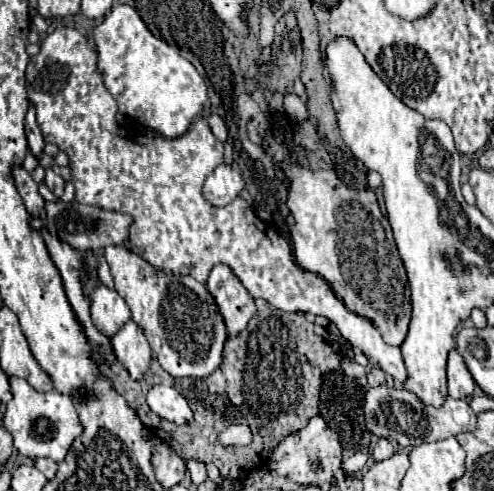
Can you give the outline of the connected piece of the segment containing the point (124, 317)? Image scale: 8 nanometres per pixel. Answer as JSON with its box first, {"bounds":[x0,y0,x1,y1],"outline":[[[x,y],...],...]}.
{"bounds":[91,283,131,337],"outline":[[[99,283],[91,295],[91,319],[105,335],[113,337],[115,331],[131,319],[131,311],[115,289]]]}

